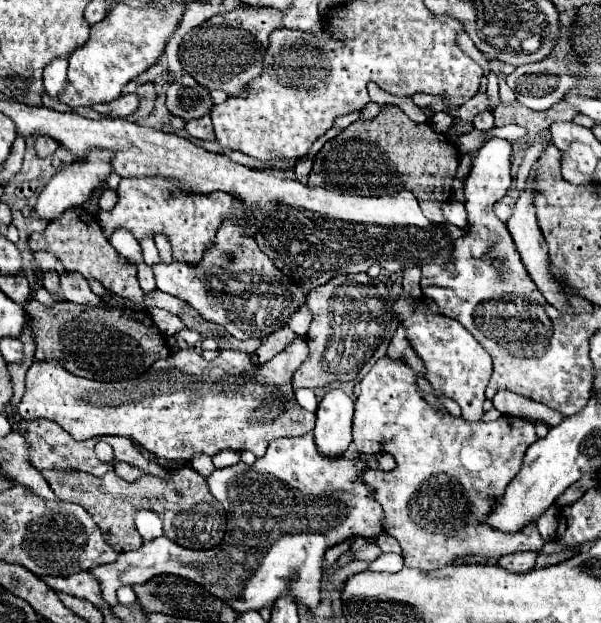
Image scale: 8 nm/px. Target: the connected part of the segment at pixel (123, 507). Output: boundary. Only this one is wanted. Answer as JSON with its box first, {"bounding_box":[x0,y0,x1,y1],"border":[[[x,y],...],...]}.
{"bounding_box":[41,465,225,553],"border":[[[185,465],[169,473],[169,479],[159,479],[157,475],[143,475],[135,483],[127,483],[115,473],[105,477],[95,477],[79,471],[55,471],[43,469],[41,475],[49,483],[51,491],[61,501],[79,503],[97,523],[105,541],[119,553],[139,549],[143,543],[139,531],[135,529],[135,515],[141,509],[153,511],[165,517],[165,535],[187,549],[211,549],[217,547],[225,535],[225,509],[211,495],[205,477],[193,471],[191,465]]]}

